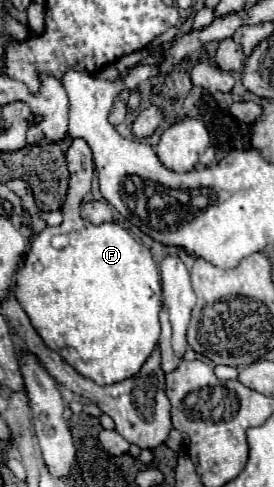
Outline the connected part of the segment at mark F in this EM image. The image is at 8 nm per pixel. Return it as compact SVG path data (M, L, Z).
M74 139L68 153L66 153L66 161L68 161L68 171L70 171L70 183L68 183L68 195L66 195L66 201L62 205L62 215L64 215L64 221L62 225L58 227L46 227L32 243L32 249L28 251L28 255L24 257L24 261L20 263L18 271L16 271L16 297L22 305L22 309L26 311L26 315L30 317L30 323L34 325L34 329L38 331L38 335L42 337L42 341L54 349L56 353L62 355L64 361L68 361L80 375L92 379L94 383L98 385L112 385L112 383L118 383L118 381L124 381L132 375L136 375L140 371L140 367L144 365L144 361L152 355L152 351L156 349L158 345L158 339L160 339L160 321L158 321L158 315L162 311L162 287L160 287L160 271L158 271L158 263L154 261L150 249L134 239L122 225L118 223L102 223L102 225L92 225L92 223L86 223L82 221L80 217L80 205L76 203L82 203L82 197L84 193L90 191L90 181L92 181L92 175L94 175L94 161L92 161L92 151L88 147L88 143L84 139Z

